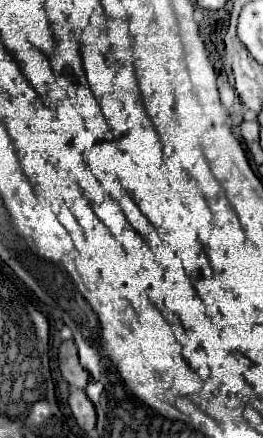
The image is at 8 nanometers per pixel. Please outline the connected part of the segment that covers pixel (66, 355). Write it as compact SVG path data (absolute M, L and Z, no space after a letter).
M63 341L59 347L59 369L63 373L63 377L67 379L69 385L85 389L89 375L87 371L79 365L79 357L77 357L77 347L75 341Z

